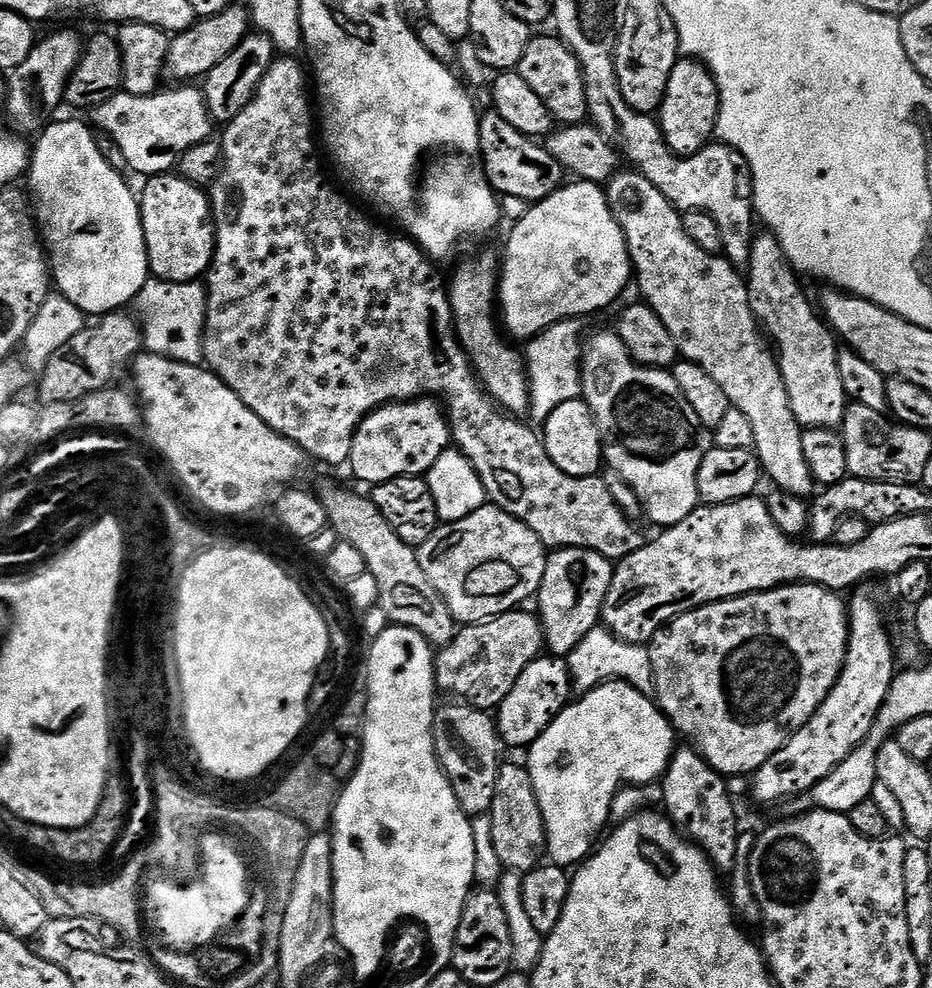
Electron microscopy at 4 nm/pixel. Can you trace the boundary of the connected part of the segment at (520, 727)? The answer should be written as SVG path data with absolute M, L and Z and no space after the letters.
M541 654L536 657L518 682L514 682L514 690L502 698L499 708L495 709L494 719L501 741L512 748L527 749L544 733L546 726L558 718L562 709L568 707L573 699L572 675L568 672L567 659L557 658L551 654Z

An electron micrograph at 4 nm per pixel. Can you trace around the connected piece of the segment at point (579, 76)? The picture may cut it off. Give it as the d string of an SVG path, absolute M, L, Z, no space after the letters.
M533 35L532 41L526 46L526 54L522 54L520 76L546 102L546 110L550 110L553 121L557 125L582 124L589 119L588 99L584 85L584 70L578 58L573 54L568 45L560 39L559 35L552 36Z

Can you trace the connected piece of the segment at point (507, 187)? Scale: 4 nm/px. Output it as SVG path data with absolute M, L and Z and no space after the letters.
M488 110L488 113L480 116L480 151L484 158L484 173L488 179L488 185L501 197L513 196L519 200L535 202L549 198L565 183L566 173L564 167L558 162L558 158L551 156L543 143L514 130L514 126L510 126L510 122L506 122L506 118L502 118L494 110Z

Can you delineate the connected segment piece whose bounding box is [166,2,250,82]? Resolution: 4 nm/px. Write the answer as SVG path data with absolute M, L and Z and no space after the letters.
M229 3L222 14L205 16L197 19L192 27L184 32L177 32L168 42L167 75L173 76L176 82L196 82L208 75L230 50L234 50L250 35L250 13L243 3Z

